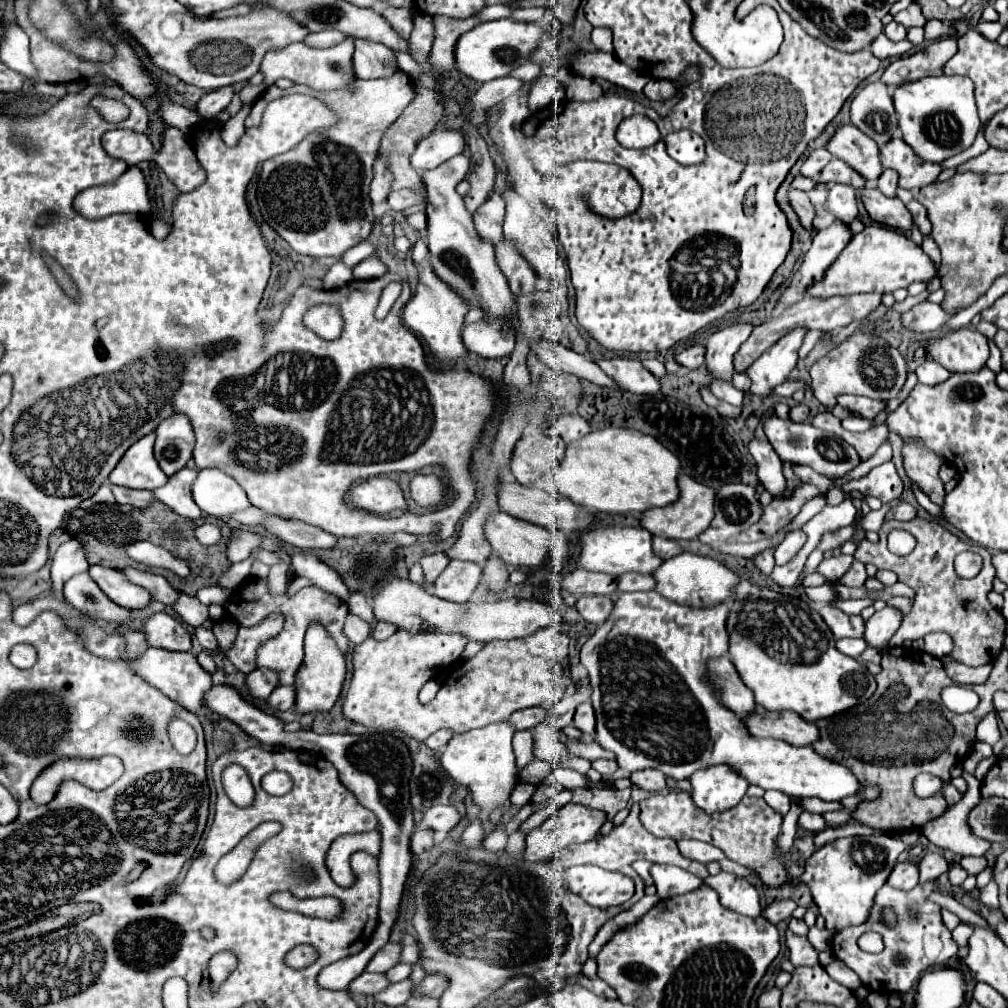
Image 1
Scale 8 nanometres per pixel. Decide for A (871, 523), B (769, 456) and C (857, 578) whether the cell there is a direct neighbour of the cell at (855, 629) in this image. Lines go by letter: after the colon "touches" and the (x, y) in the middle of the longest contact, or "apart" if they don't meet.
A: apart
B: apart
C: apart

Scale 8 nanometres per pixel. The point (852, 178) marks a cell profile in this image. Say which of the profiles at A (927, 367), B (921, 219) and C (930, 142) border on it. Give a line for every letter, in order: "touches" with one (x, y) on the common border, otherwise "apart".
A: apart
B: apart
C: apart

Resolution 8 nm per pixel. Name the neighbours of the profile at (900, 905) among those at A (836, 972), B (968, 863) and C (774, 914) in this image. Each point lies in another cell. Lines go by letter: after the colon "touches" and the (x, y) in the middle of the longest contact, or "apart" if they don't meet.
A: touches (850, 969)
B: apart
C: apart

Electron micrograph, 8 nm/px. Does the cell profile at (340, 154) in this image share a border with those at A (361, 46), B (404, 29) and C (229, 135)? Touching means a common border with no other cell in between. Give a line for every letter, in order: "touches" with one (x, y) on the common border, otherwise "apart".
A: touches (379, 77)
B: apart
C: touches (246, 116)

